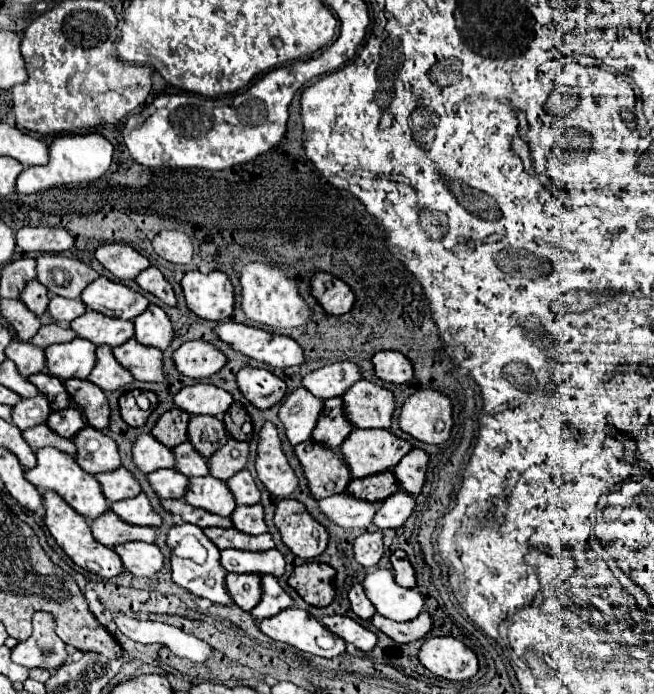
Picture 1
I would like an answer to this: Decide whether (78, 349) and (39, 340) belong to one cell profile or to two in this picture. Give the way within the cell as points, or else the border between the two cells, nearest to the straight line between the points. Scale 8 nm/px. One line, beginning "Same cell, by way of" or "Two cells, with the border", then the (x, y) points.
Two cells, with the border (44, 349), (46, 347), (49, 347), (50, 345), (55, 345), (56, 343), (67, 343), (68, 341), (74, 340), (77, 336)

